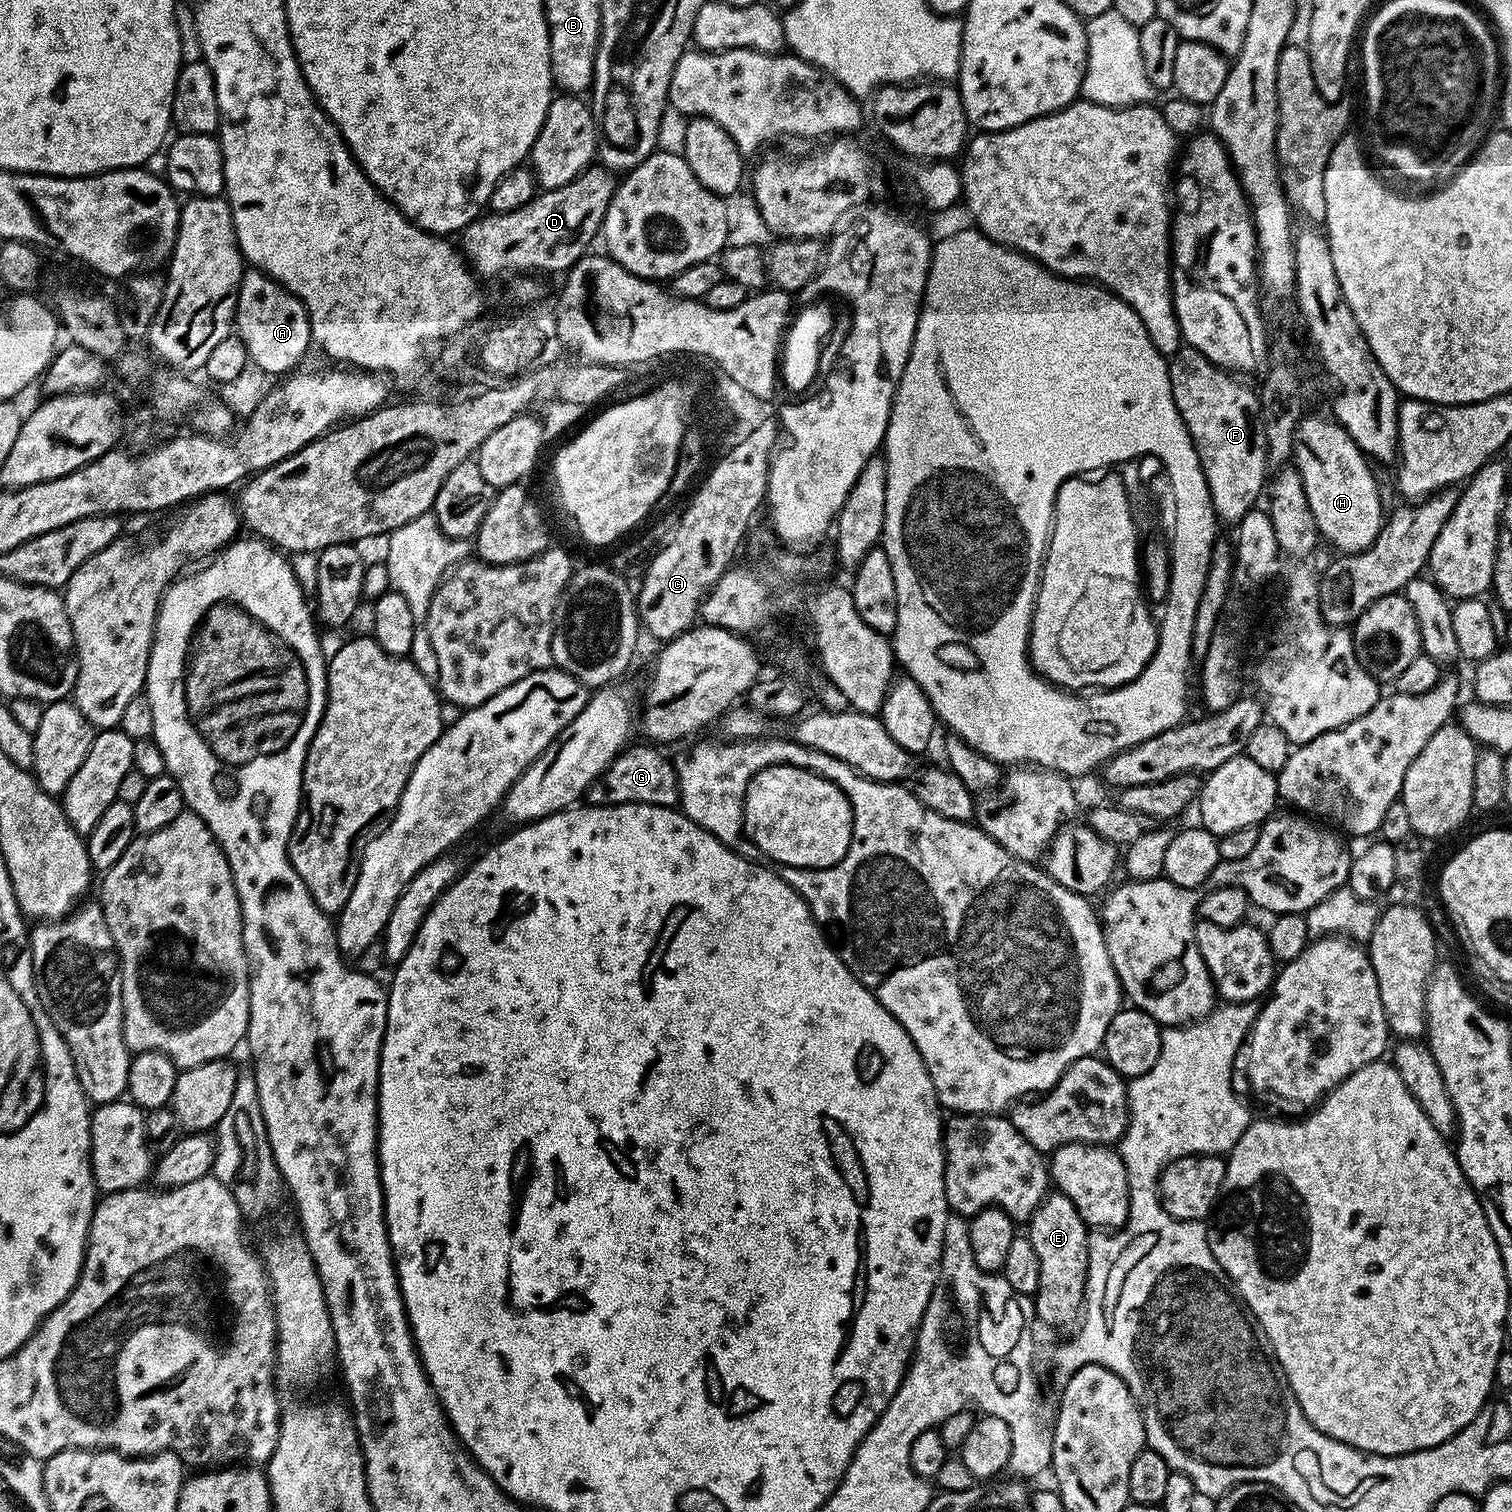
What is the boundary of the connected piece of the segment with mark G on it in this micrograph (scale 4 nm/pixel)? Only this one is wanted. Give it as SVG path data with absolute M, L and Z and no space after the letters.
M629 743L628 747L610 762L610 766L602 770L602 774L594 778L586 793L589 805L597 808L623 804L649 804L663 808L676 808L679 805L680 787L673 757L668 757L664 753L667 751L661 750L655 743L643 743Z

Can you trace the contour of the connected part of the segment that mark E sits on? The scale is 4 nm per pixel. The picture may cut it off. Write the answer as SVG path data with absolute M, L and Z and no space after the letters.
M1056 1190L1044 1197L1031 1220L1027 1221L1026 1235L1030 1242L1034 1242L1038 1262L1042 1262L1038 1290L1034 1297L1036 1319L1043 1327L1045 1324L1048 1328L1071 1329L1081 1319L1084 1306L1084 1291L1088 1281L1090 1229L1078 1214L1074 1202L1070 1202L1070 1198Z

